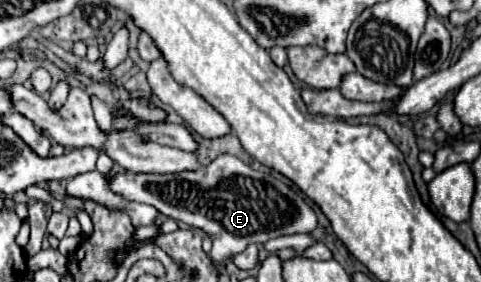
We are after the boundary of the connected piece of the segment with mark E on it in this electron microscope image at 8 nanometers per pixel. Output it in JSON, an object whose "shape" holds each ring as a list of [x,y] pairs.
{"shape":[[[221,155],[207,167],[195,171],[167,175],[123,173],[109,183],[111,189],[125,199],[149,203],[165,217],[205,231],[213,241],[209,257],[221,263],[231,255],[241,253],[251,243],[263,245],[269,239],[293,233],[311,233],[317,227],[315,211],[299,193],[289,189],[281,179],[251,169],[233,155]]]}

